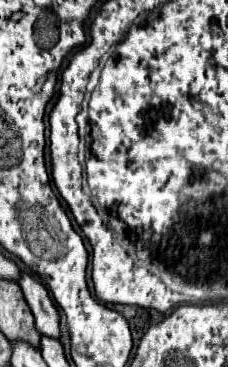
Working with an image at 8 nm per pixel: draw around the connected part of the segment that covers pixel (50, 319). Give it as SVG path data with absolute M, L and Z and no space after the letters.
M20 272L18 284L36 318L36 328L46 336L58 338L60 336L60 318L58 318L58 310L56 310L54 302L50 300L48 290L32 274L26 274L26 272Z

